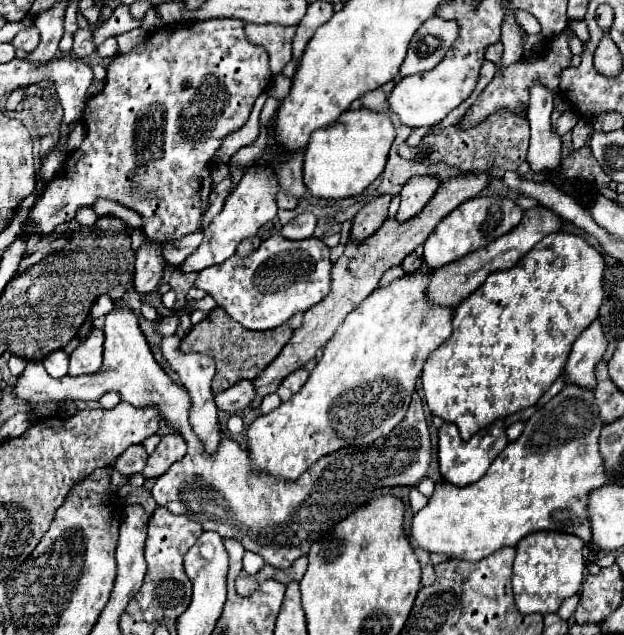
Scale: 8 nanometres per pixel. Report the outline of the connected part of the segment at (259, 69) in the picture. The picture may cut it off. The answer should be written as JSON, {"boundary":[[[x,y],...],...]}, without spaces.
{"boundary":[[[231,18],[231,20],[205,20],[205,22],[187,22],[187,24],[161,26],[161,28],[149,30],[147,38],[145,38],[145,42],[141,46],[137,46],[129,54],[119,54],[119,56],[115,56],[111,60],[111,64],[107,68],[107,78],[105,78],[103,90],[97,96],[89,98],[87,104],[85,104],[85,110],[83,110],[83,124],[85,124],[85,134],[87,134],[85,140],[81,142],[81,146],[77,150],[67,154],[67,160],[63,162],[61,174],[47,184],[45,194],[41,196],[37,206],[31,210],[29,220],[35,222],[35,226],[39,226],[43,234],[53,234],[55,226],[73,220],[77,210],[91,208],[99,198],[119,202],[121,206],[131,208],[131,210],[137,210],[139,202],[143,202],[143,200],[155,200],[155,236],[151,232],[147,232],[149,238],[155,238],[155,240],[163,242],[163,240],[183,238],[187,234],[197,232],[201,228],[203,214],[209,208],[209,196],[211,196],[211,190],[213,190],[213,182],[211,182],[211,174],[209,174],[211,166],[213,166],[213,154],[221,146],[221,142],[223,142],[223,138],[227,134],[239,130],[247,122],[257,96],[261,92],[265,92],[265,88],[269,86],[271,76],[273,74],[269,70],[269,54],[267,54],[267,50],[263,46],[255,46],[255,44],[251,44],[247,40],[243,20],[235,20],[235,18]]]}

